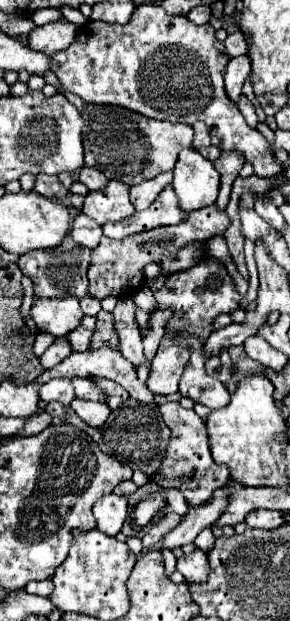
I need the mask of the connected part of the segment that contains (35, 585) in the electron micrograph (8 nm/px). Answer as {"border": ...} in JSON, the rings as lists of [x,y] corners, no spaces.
{"border":[[[32,581],[26,585],[26,591],[32,595],[42,595],[42,597],[50,597],[52,595],[52,581]]]}

